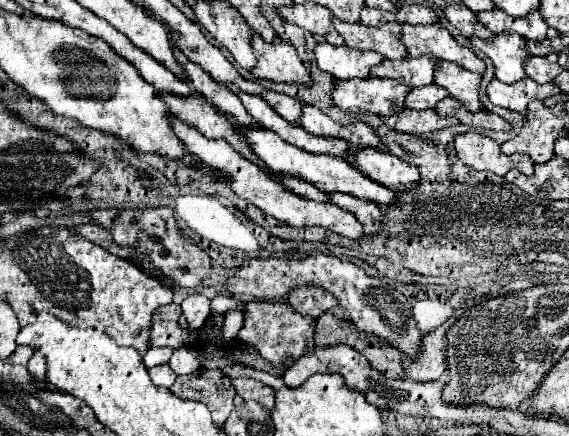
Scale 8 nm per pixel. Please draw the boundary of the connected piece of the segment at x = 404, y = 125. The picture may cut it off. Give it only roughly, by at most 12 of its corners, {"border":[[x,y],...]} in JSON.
{"border":[[409,110],[383,116],[387,128],[425,134],[459,122],[433,110]]}

